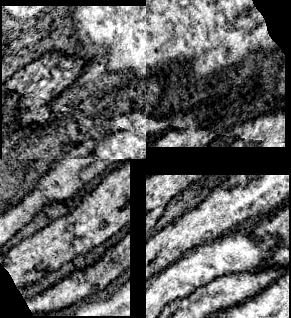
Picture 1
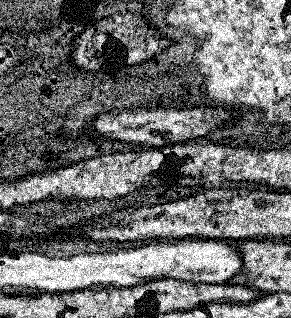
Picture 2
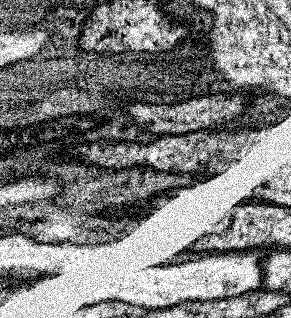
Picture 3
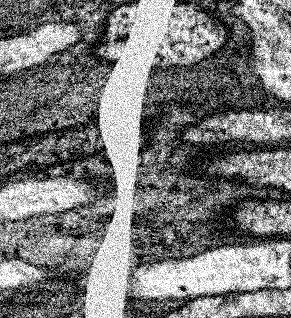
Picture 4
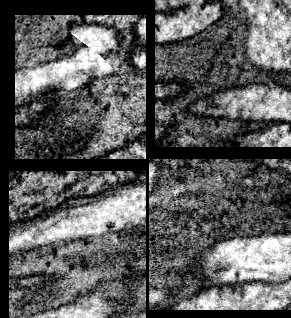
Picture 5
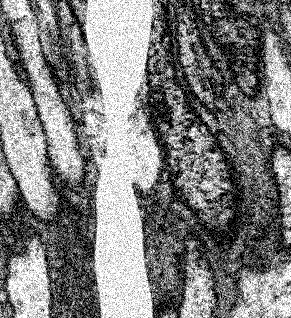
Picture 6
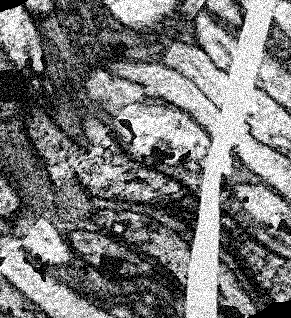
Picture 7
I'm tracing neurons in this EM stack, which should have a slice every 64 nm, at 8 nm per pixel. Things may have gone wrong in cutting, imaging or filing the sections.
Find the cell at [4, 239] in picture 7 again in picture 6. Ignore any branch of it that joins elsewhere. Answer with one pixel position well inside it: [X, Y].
[288, 113]

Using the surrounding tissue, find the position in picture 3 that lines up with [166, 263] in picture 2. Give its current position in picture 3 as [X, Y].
[183, 281]

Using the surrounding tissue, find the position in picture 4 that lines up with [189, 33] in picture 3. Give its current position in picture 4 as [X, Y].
[210, 46]

